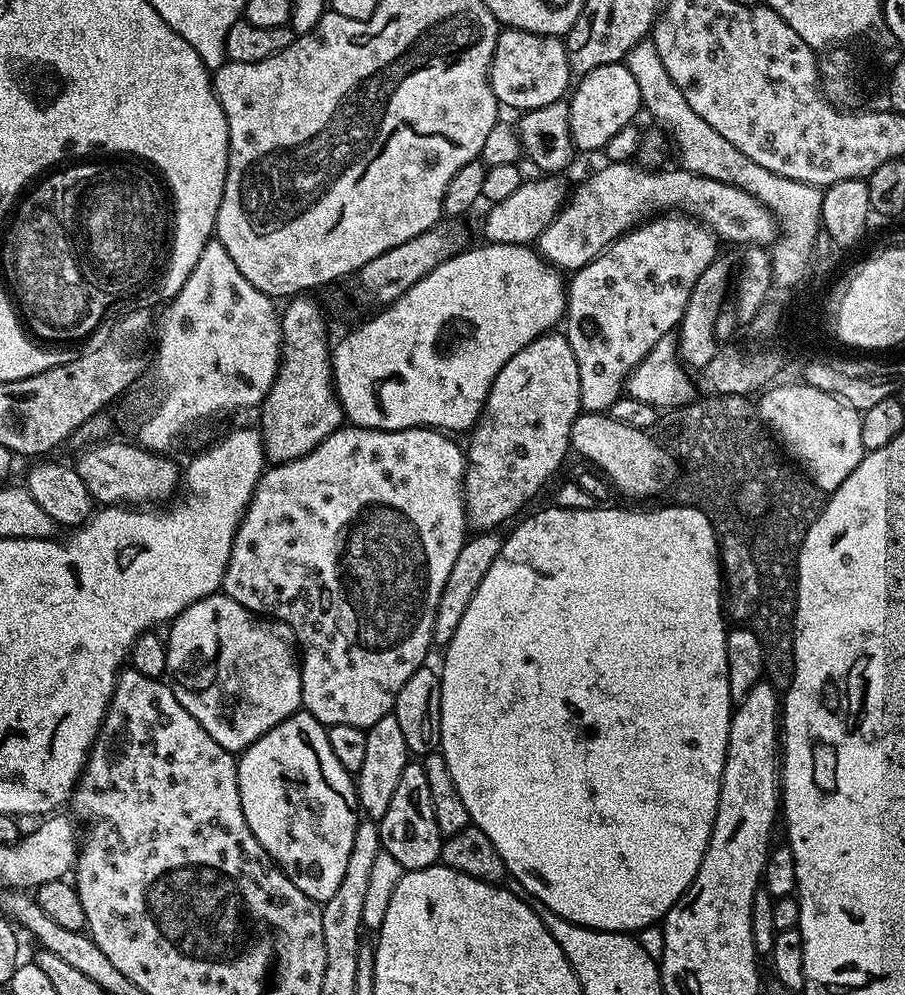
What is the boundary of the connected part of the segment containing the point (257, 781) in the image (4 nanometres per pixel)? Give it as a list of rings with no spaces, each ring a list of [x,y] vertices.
[[[306,711],[295,712],[239,753],[236,777],[242,814],[246,814],[254,838],[258,838],[302,894],[317,902],[329,900],[338,891],[342,874],[346,874],[350,846],[354,846],[358,805],[353,773],[347,772],[342,762],[334,758],[327,727]]]

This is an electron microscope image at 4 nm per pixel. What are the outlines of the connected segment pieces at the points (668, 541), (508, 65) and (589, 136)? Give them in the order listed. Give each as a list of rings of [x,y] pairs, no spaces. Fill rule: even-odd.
[[[549,506],[549,508],[544,508],[544,509],[542,509],[542,510],[541,510],[541,512],[536,512],[536,513],[534,513],[534,514],[533,514],[533,516],[528,516],[528,517],[526,517],[526,518],[525,518],[525,520],[524,520],[524,521],[522,521],[522,522],[521,522],[521,524],[520,524],[520,525],[518,525],[518,526],[517,526],[517,528],[516,528],[516,529],[514,529],[514,530],[513,530],[513,532],[512,532],[512,533],[510,533],[510,534],[509,534],[509,533],[507,533],[507,535],[505,535],[505,536],[504,536],[504,545],[503,545],[503,546],[502,546],[502,550],[501,550],[501,551],[500,551],[500,553],[499,553],[499,554],[498,554],[498,558],[494,558],[494,562],[493,562],[493,563],[492,563],[492,564],[491,564],[491,566],[490,566],[490,570],[486,570],[486,578],[482,578],[482,583],[481,583],[481,584],[479,584],[479,586],[478,586],[478,590],[477,590],[477,592],[476,592],[476,593],[475,593],[475,594],[474,594],[474,598],[473,598],[473,599],[472,599],[472,600],[471,600],[471,602],[470,602],[470,606],[469,606],[469,607],[468,607],[468,608],[467,608],[467,609],[466,609],[466,615],[464,615],[464,617],[462,617],[462,623],[461,623],[461,624],[460,624],[460,625],[458,625],[458,630],[457,630],[457,631],[456,631],[456,638],[455,638],[455,639],[454,639],[454,640],[451,640],[451,641],[450,641],[450,643],[449,643],[449,644],[448,644],[448,645],[447,645],[447,646],[446,646],[446,652],[448,652],[448,672],[446,672],[446,670],[444,670],[444,671],[441,671],[441,672],[440,672],[440,685],[441,685],[441,686],[442,686],[442,706],[441,706],[441,707],[440,707],[440,717],[441,717],[441,718],[442,718],[442,730],[441,730],[441,731],[440,731],[440,746],[439,746],[439,751],[441,751],[441,752],[443,752],[443,753],[444,753],[444,756],[445,756],[445,757],[446,757],[446,759],[447,759],[447,760],[448,760],[448,765],[449,765],[449,766],[450,766],[450,778],[454,778],[454,782],[455,782],[455,783],[456,783],[456,785],[457,785],[457,786],[458,786],[458,795],[460,795],[460,796],[461,796],[461,798],[462,798],[462,799],[463,799],[463,800],[464,800],[464,801],[465,801],[465,802],[466,802],[466,810],[467,810],[467,811],[468,811],[468,815],[469,815],[469,817],[470,817],[470,820],[471,820],[471,823],[472,823],[472,824],[473,824],[473,825],[476,825],[476,826],[477,826],[477,827],[480,827],[480,829],[481,829],[481,830],[482,830],[482,834],[486,834],[486,838],[490,838],[490,842],[494,842],[494,846],[495,846],[495,848],[497,848],[497,850],[498,850],[498,854],[502,854],[502,862],[503,862],[503,863],[504,863],[504,867],[505,867],[505,869],[506,869],[506,872],[507,872],[507,875],[508,875],[508,876],[509,876],[509,877],[511,877],[511,876],[513,876],[513,878],[514,878],[514,879],[516,879],[516,880],[517,880],[517,882],[518,882],[518,883],[520,883],[520,884],[521,884],[521,886],[522,886],[522,887],[524,887],[524,888],[525,888],[525,890],[524,890],[524,889],[523,889],[523,891],[524,891],[524,892],[525,892],[525,893],[527,893],[527,895],[528,895],[528,896],[533,896],[533,897],[534,897],[534,898],[538,898],[538,899],[539,899],[539,900],[541,900],[541,901],[542,901],[542,902],[546,902],[546,906],[550,906],[550,910],[551,910],[551,911],[552,911],[552,912],[553,912],[553,913],[554,913],[554,914],[558,914],[558,915],[559,915],[559,916],[561,916],[561,917],[562,917],[562,918],[566,918],[566,919],[567,919],[567,920],[569,920],[569,921],[570,921],[570,922],[574,922],[574,923],[575,923],[575,924],[581,924],[581,925],[582,925],[582,926],[583,926],[583,927],[584,927],[584,928],[597,928],[597,929],[598,929],[598,930],[602,930],[602,931],[603,931],[603,932],[627,932],[627,933],[629,933],[629,934],[636,934],[636,933],[638,933],[638,932],[639,932],[639,931],[640,931],[640,929],[641,929],[641,928],[646,928],[646,927],[650,927],[650,926],[652,926],[652,925],[659,925],[659,924],[660,924],[660,923],[661,923],[661,921],[663,921],[663,919],[664,919],[664,917],[665,917],[665,916],[667,916],[667,915],[668,915],[668,911],[670,911],[670,909],[672,909],[672,908],[673,908],[673,906],[674,906],[674,905],[675,905],[675,904],[676,904],[676,903],[677,903],[677,902],[678,902],[678,898],[682,898],[682,894],[683,894],[683,893],[684,893],[684,892],[685,892],[685,891],[686,891],[686,889],[687,889],[687,888],[688,888],[688,887],[689,887],[689,886],[690,886],[690,882],[694,882],[694,874],[698,874],[698,866],[702,866],[702,858],[703,858],[703,857],[704,857],[704,855],[705,855],[705,854],[706,854],[706,850],[707,850],[707,849],[708,849],[708,843],[709,843],[709,842],[710,842],[710,834],[711,834],[711,833],[712,833],[712,827],[713,827],[713,826],[714,826],[714,818],[715,818],[715,817],[716,817],[716,811],[717,811],[717,810],[718,810],[718,802],[719,802],[719,801],[720,801],[720,783],[721,783],[721,782],[722,782],[722,774],[723,774],[723,773],[724,773],[724,763],[725,763],[725,762],[726,762],[726,750],[727,750],[727,749],[728,749],[728,735],[729,735],[729,734],[730,734],[730,722],[731,722],[731,721],[732,721],[732,713],[733,713],[733,711],[734,711],[734,697],[733,697],[733,696],[732,696],[732,695],[731,695],[731,694],[730,694],[730,682],[729,682],[729,681],[728,681],[728,665],[727,665],[727,664],[726,664],[726,642],[727,642],[727,641],[728,641],[728,634],[729,634],[729,629],[728,629],[728,628],[727,628],[727,627],[725,627],[725,628],[724,628],[724,620],[725,620],[725,621],[726,621],[726,612],[725,612],[725,609],[724,609],[724,608],[723,608],[723,607],[722,607],[722,565],[721,565],[721,562],[720,562],[720,558],[719,558],[719,555],[718,555],[718,545],[717,545],[717,543],[716,543],[716,531],[715,531],[715,530],[714,530],[714,529],[713,529],[713,528],[712,528],[712,523],[711,523],[711,522],[710,522],[710,518],[709,518],[709,517],[708,517],[708,515],[706,515],[706,514],[705,514],[705,513],[704,513],[704,512],[703,512],[703,510],[702,510],[702,509],[700,509],[700,508],[697,508],[697,507],[695,507],[695,506],[679,506],[679,507],[680,507],[680,508],[652,508],[652,509],[650,509],[650,510],[649,510],[649,512],[627,512],[627,510],[626,510],[626,509],[624,509],[624,508],[604,508],[604,507],[608,507],[608,506],[597,506],[597,507],[594,507],[594,508],[587,508],[587,509],[586,509],[586,510],[566,510],[566,509],[565,509],[565,508],[558,508],[558,507],[555,507],[555,506]]]
[[[505,27],[497,35],[492,65],[488,71],[488,84],[496,95],[497,105],[529,110],[563,100],[573,76],[561,37],[543,36],[510,27]]]
[[[624,62],[598,66],[598,70],[583,73],[575,81],[567,103],[569,134],[572,143],[581,153],[599,153],[606,146],[606,142],[610,142],[610,138],[618,134],[618,130],[633,123],[637,119],[635,116],[642,112],[638,82],[634,82],[634,74],[630,74],[628,65]]]

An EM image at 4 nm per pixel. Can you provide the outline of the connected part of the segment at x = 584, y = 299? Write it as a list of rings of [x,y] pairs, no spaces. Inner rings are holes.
[[[657,214],[629,228],[601,256],[571,273],[566,284],[566,335],[578,362],[583,411],[607,413],[625,391],[627,378],[638,362],[683,321],[698,278],[718,255],[716,244],[718,237],[699,220],[683,214]]]

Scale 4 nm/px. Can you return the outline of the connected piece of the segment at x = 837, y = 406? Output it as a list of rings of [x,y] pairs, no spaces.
[[[803,382],[795,383],[777,383],[759,397],[760,420],[782,448],[784,443],[783,451],[803,469],[821,493],[831,494],[850,478],[866,454],[862,446],[861,413],[831,392],[814,390],[814,386]]]

